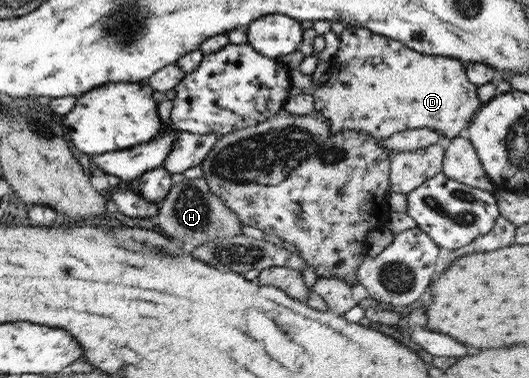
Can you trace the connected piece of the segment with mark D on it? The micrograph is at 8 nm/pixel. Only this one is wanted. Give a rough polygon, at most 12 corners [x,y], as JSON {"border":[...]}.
{"border":[[347,26],[311,91],[332,132],[464,134],[455,58]]}

